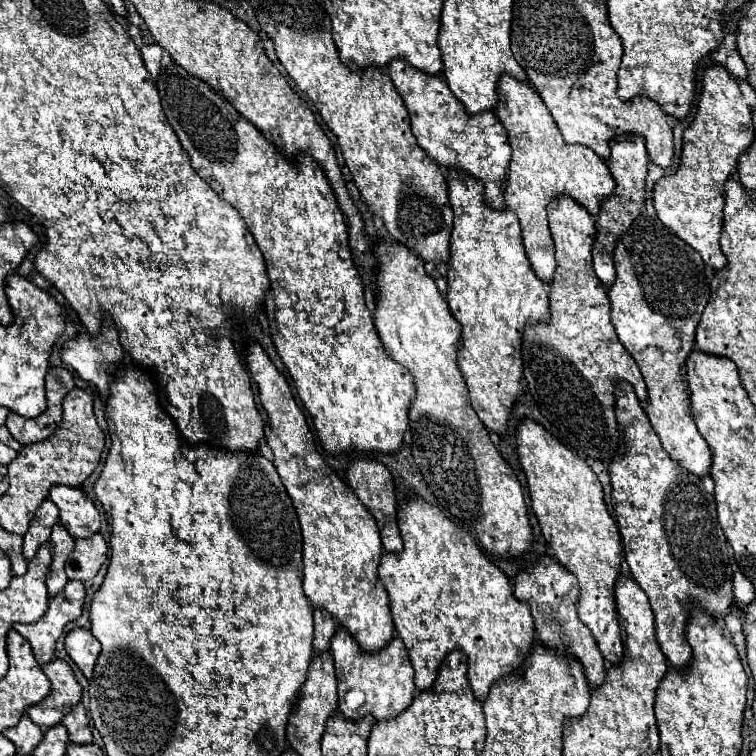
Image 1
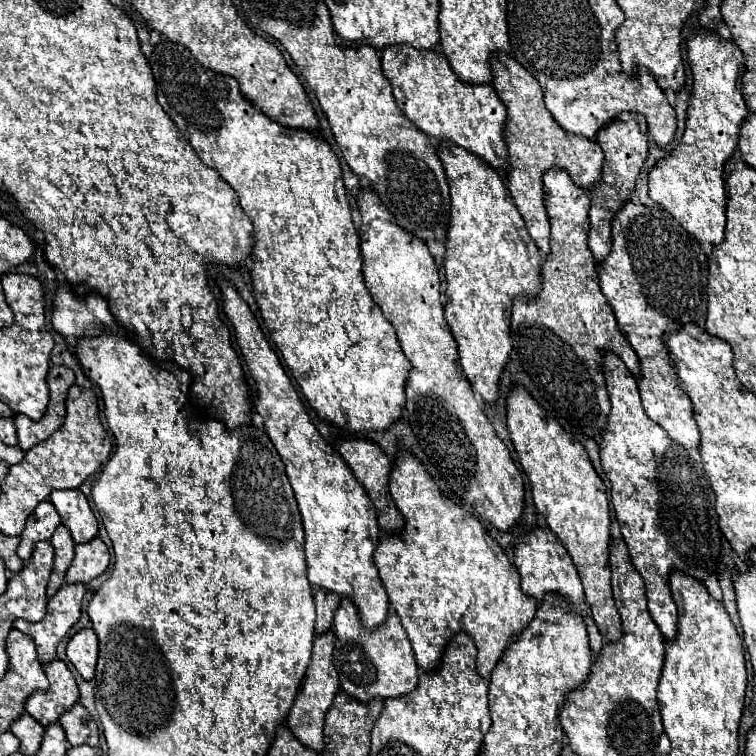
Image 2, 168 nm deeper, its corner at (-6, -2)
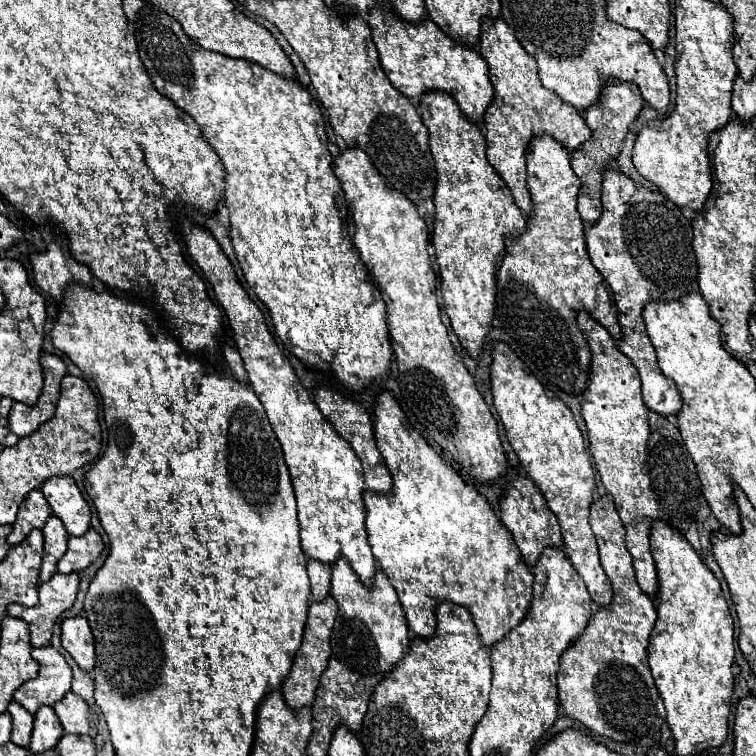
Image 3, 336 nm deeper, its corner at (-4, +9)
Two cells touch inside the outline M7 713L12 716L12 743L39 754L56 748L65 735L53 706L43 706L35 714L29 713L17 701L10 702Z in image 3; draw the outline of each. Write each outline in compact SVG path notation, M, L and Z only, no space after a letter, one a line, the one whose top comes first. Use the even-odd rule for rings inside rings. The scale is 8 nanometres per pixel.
M17 701L10 702L7 713L12 716L12 743L19 747L29 748L34 727L33 714L24 709Z
M53 706L40 707L33 717L34 727L29 745L30 751L39 754L56 748L65 732Z

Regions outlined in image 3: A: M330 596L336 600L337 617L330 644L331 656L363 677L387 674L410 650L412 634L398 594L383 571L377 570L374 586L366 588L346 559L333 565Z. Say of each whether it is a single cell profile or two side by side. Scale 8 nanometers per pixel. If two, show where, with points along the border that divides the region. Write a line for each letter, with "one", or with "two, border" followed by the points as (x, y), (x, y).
A: one

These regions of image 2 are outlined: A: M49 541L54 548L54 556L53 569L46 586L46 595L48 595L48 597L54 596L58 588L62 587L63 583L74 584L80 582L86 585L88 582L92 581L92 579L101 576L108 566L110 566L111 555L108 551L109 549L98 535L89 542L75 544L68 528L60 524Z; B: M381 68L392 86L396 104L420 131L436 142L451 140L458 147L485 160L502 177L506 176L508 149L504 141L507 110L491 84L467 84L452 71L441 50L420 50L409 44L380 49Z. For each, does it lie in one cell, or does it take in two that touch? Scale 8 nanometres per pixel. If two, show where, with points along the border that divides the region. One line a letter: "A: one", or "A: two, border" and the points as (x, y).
A: two, border (75, 544), (71, 562), (64, 572), (65, 582)
B: one

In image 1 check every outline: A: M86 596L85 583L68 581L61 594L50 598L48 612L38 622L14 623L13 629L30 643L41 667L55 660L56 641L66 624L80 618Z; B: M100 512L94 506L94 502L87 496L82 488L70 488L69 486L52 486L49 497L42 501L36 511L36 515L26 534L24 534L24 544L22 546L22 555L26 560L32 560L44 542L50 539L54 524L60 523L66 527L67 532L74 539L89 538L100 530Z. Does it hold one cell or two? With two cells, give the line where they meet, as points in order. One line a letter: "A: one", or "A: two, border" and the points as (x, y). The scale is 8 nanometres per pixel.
A: one
B: two, border (49, 497), (58, 510), (59, 522)

